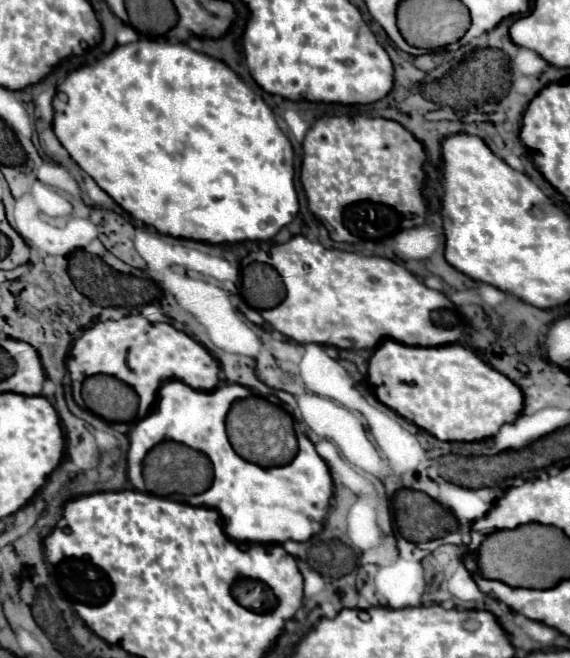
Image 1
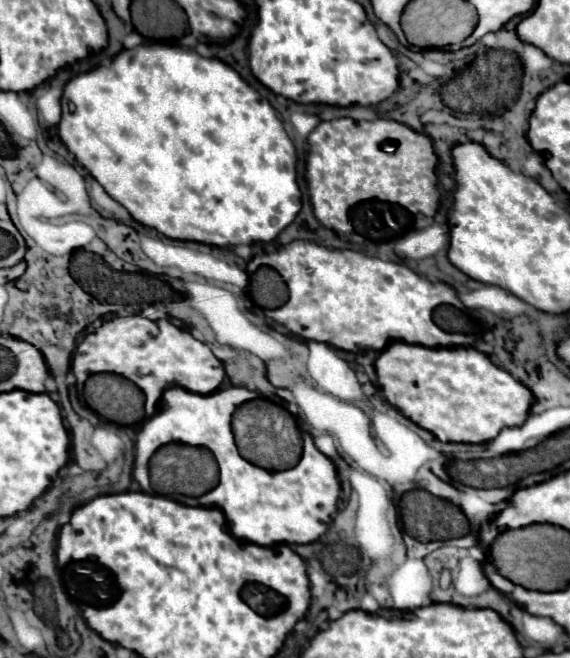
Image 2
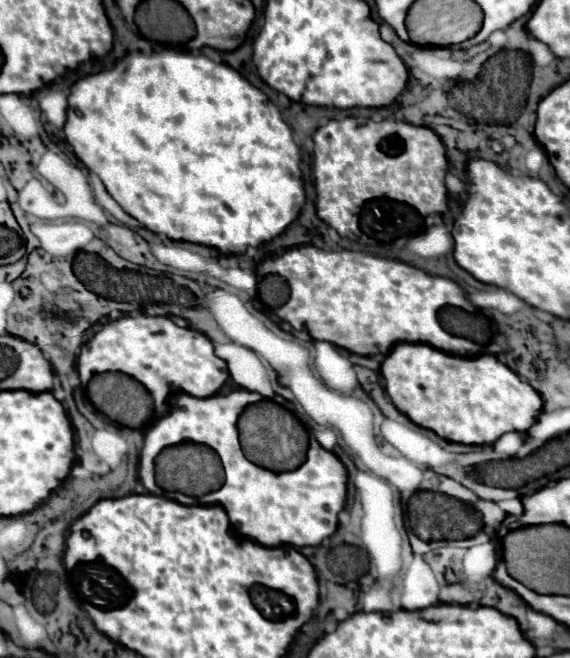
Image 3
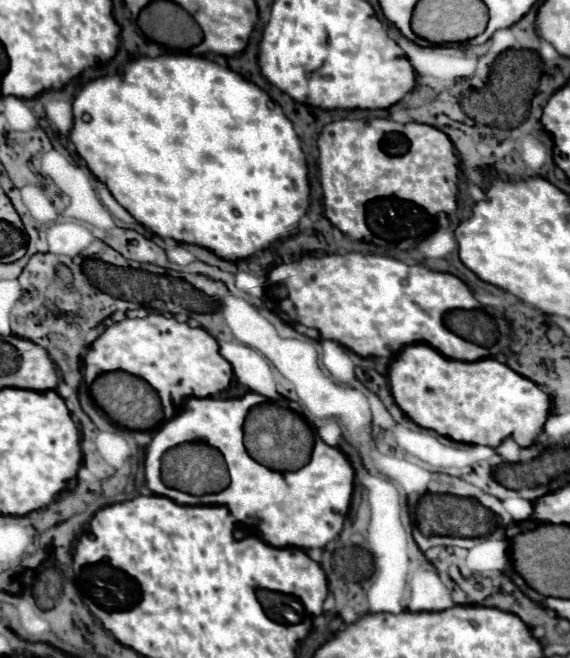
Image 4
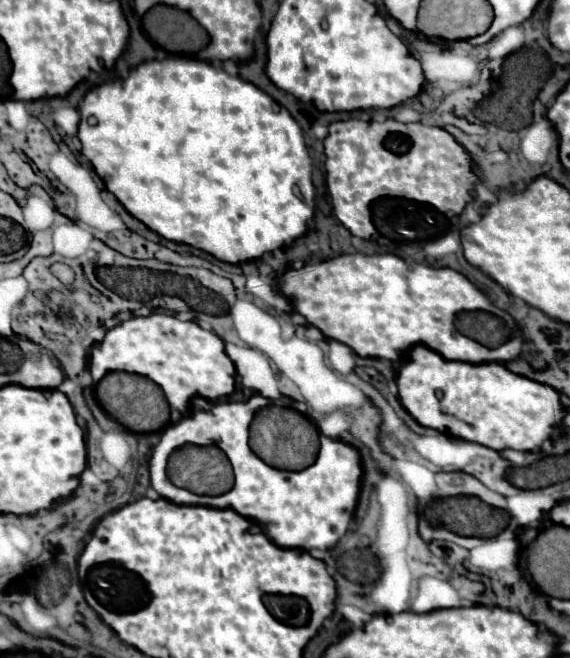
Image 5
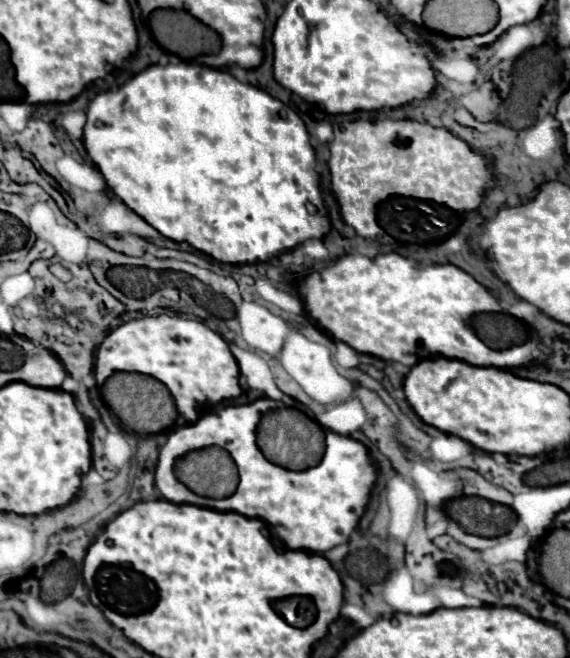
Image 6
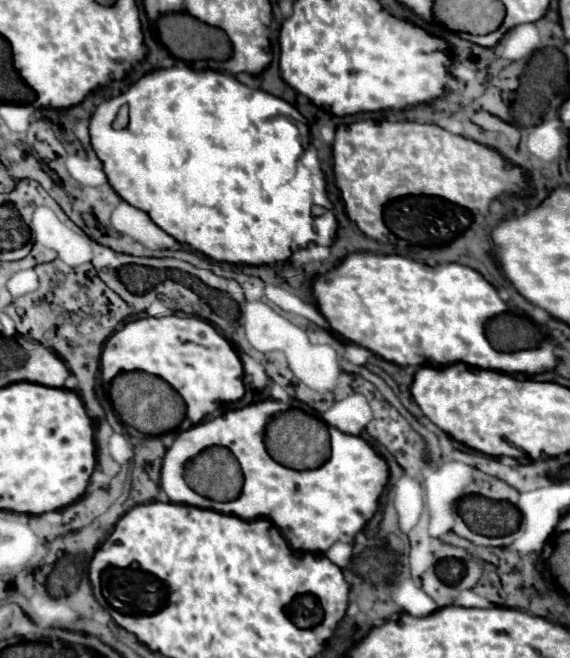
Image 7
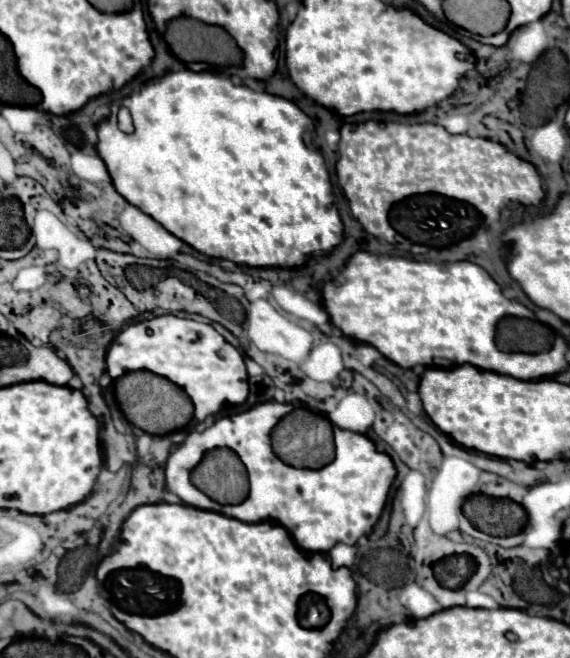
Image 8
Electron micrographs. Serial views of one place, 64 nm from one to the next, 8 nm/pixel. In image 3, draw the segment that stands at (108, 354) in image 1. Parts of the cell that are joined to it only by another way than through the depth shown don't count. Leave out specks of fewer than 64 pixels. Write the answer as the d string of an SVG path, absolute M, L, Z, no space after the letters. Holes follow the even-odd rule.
M124 316L106 324L90 342L80 348L78 374L83 386L100 372L124 372L142 382L152 398L156 416L168 412L168 396L184 392L196 398L214 396L228 380L228 366L214 354L210 338L192 328L180 328L166 316Z

